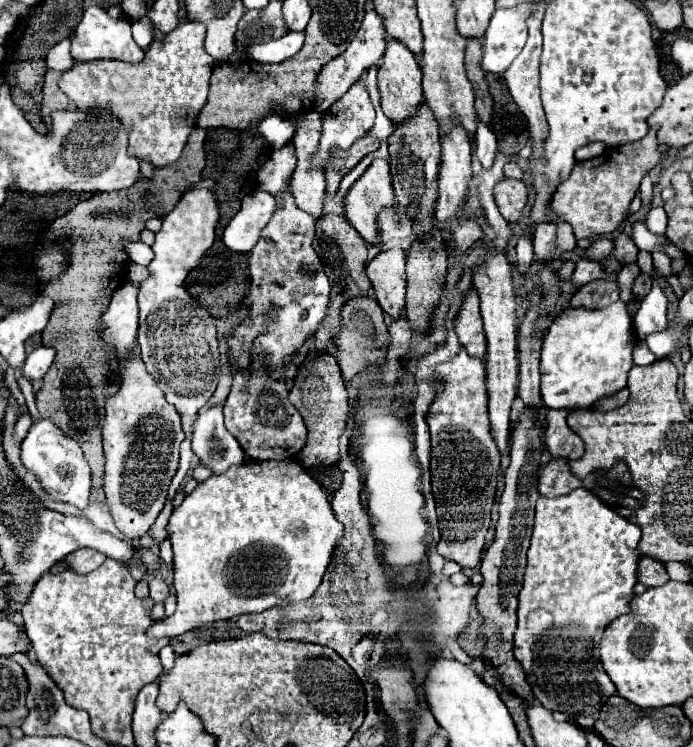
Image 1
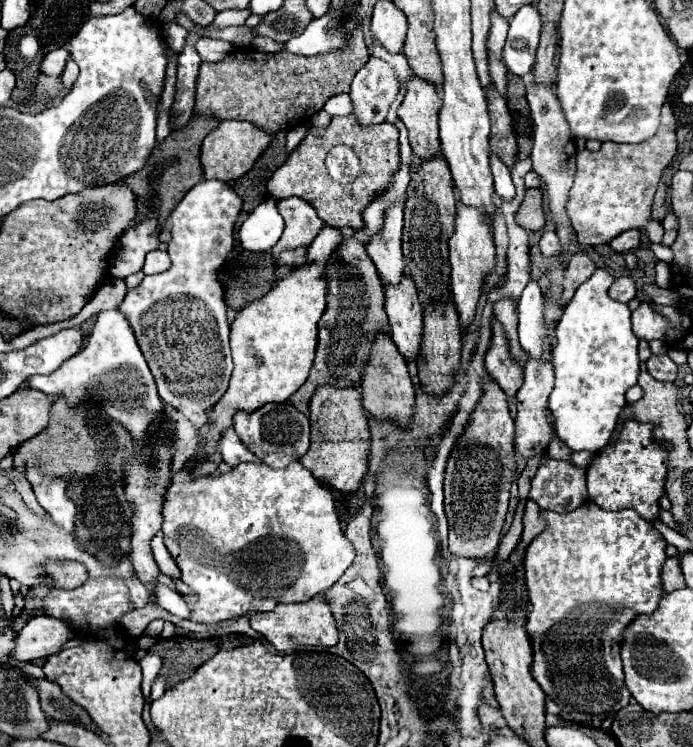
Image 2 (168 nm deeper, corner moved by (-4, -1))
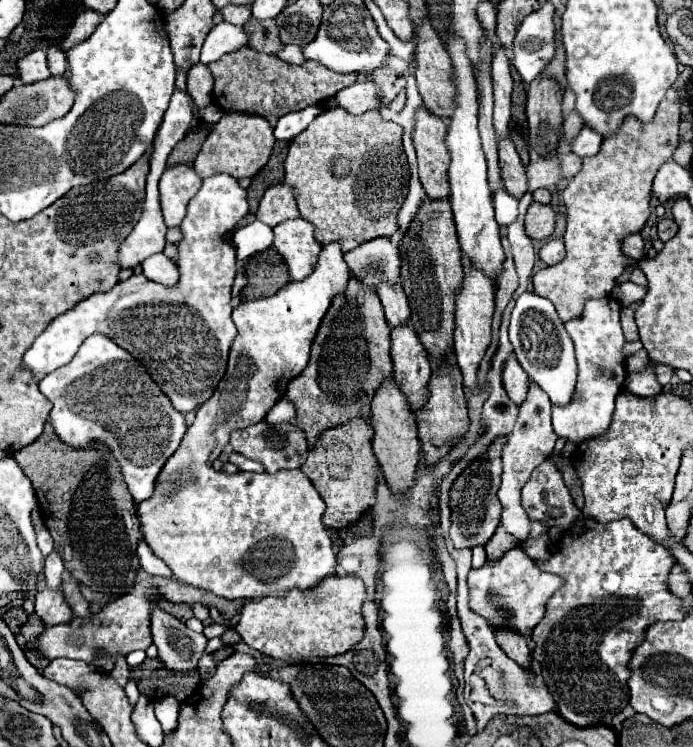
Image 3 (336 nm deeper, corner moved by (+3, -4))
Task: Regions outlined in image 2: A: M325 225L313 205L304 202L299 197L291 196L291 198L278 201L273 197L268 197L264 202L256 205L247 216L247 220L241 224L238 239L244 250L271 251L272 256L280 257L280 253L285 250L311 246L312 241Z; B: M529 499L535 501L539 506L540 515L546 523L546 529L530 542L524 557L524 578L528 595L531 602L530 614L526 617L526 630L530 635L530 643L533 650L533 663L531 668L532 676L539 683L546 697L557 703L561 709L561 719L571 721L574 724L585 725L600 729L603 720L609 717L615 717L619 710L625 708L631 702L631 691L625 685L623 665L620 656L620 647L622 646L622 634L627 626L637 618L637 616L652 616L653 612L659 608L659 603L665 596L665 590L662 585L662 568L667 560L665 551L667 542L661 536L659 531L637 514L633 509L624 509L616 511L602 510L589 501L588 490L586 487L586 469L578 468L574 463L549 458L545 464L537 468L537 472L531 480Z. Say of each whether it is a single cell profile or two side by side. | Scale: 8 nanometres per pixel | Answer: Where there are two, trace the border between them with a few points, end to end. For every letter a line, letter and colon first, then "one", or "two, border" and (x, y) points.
A: two, border (277, 201), (276, 209), (283, 220), (283, 231), (271, 250)
B: two, border (588, 501), (585, 501), (571, 511), (559, 512), (544, 509), (540, 511)

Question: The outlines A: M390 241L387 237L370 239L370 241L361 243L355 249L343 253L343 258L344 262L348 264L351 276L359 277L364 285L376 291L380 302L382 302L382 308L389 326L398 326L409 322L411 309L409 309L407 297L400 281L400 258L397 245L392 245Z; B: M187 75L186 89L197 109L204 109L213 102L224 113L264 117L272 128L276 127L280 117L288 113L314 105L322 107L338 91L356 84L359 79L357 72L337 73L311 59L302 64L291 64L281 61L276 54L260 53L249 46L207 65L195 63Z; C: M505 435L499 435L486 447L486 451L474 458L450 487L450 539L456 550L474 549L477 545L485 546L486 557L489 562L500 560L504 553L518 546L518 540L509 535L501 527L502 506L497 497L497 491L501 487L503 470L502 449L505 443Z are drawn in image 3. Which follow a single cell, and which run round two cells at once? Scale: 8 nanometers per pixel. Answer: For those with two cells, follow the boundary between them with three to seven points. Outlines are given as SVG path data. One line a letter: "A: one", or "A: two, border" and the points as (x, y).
A: two, border (399, 281), (389, 281), (381, 278), (374, 286), (375, 289)
B: two, border (206, 65), (212, 78), (212, 101)
C: two, border (500, 526), (494, 531), (485, 545)

